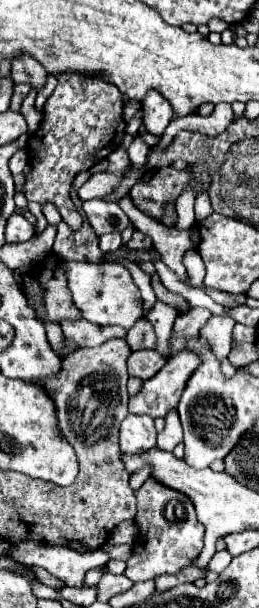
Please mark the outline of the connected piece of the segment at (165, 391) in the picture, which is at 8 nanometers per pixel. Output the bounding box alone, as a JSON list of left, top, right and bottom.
[129,350,201,418]

